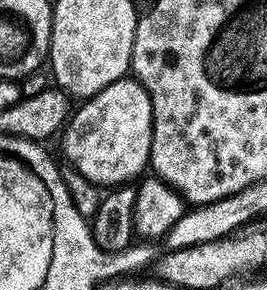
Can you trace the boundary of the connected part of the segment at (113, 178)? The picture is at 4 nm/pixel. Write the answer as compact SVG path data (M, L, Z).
M125 77L106 85L106 89L77 107L80 108L71 112L59 140L68 158L67 166L101 189L139 180L149 166L152 144L152 102L144 86L134 77Z

